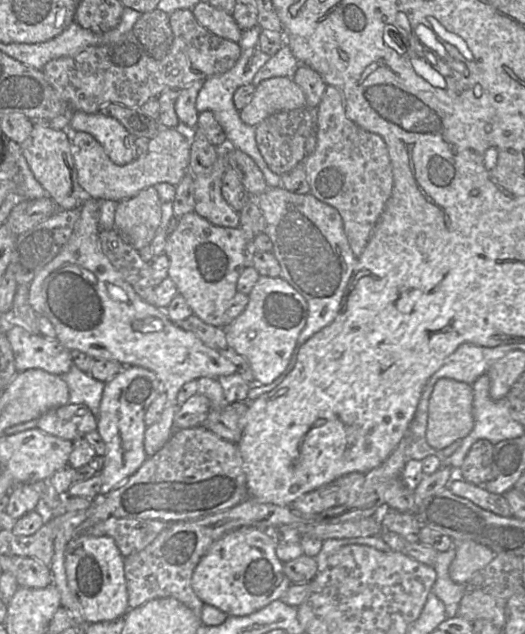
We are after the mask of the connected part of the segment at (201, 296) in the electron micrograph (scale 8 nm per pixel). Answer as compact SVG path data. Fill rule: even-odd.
M196 212L184 214L168 234L164 254L169 259L168 277L193 314L203 322L225 328L224 314L236 294L237 280L246 267L248 234L240 227L214 226Z

